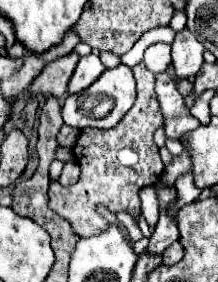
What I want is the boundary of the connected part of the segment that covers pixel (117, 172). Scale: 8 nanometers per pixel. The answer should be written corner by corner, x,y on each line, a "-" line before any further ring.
145,64
133,66
133,74
137,80
137,100
133,108
123,116
123,120
111,130
81,130
81,136
73,146
73,154
81,168
79,180
71,186
49,186
49,208
65,218
81,238
107,230
109,222
97,212
97,206
103,206
113,214
129,212
133,220
139,222
139,190
153,186
163,174
159,148
153,144
155,130
163,128
163,114
159,112
159,100
155,96
155,74
149,72

